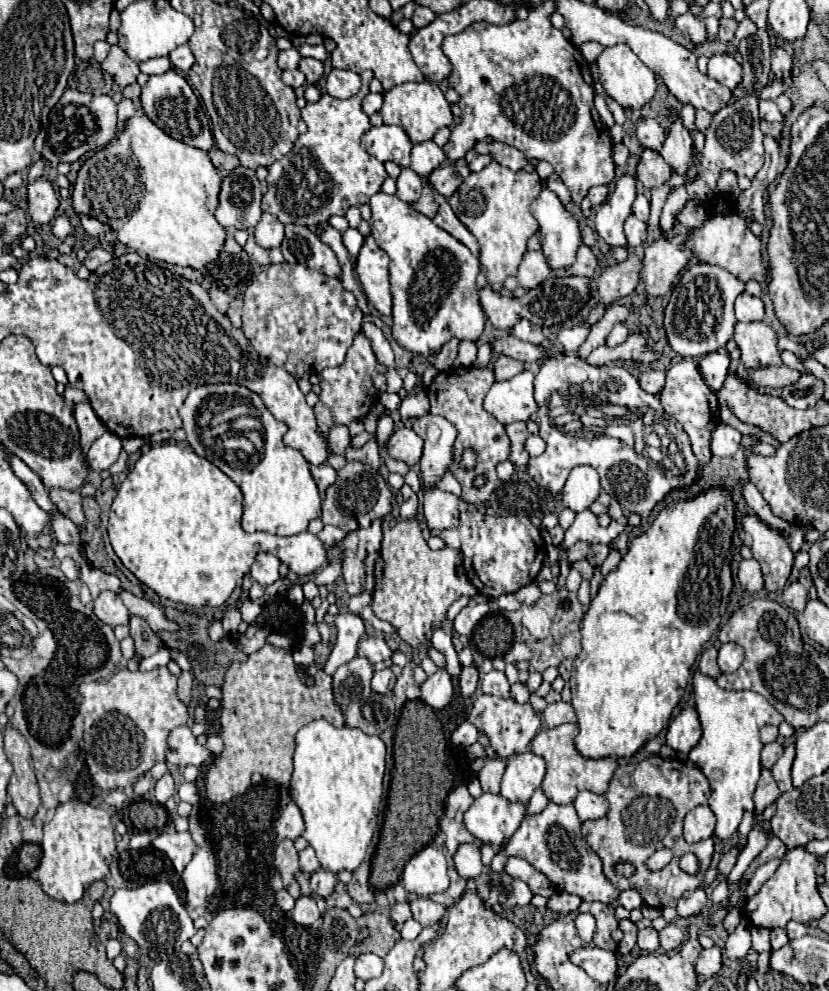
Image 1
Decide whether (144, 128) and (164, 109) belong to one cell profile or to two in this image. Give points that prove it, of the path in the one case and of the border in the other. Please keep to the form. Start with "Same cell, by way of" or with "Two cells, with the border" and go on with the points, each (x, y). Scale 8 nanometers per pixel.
Two cells, with the border (140, 110), (150, 118), (152, 123), (155, 123), (170, 137), (183, 141), (186, 145), (191, 145), (208, 152)

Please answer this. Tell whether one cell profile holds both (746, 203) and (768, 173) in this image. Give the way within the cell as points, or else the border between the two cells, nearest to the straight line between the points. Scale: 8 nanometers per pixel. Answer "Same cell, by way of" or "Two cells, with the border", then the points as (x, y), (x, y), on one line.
Same cell, by way of (748, 195)

